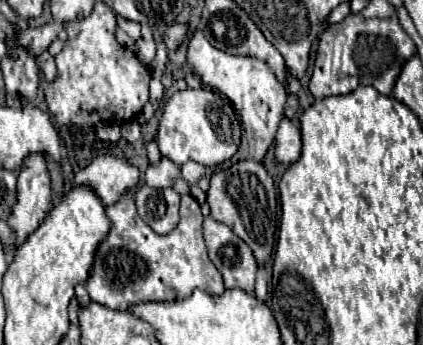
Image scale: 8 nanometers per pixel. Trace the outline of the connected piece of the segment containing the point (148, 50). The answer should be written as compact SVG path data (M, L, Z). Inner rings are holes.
M140 38L140 40L136 40L134 50L136 50L136 56L138 56L144 64L150 64L150 62L154 60L154 56L156 56L156 42L154 42L154 40L144 40L144 38Z

